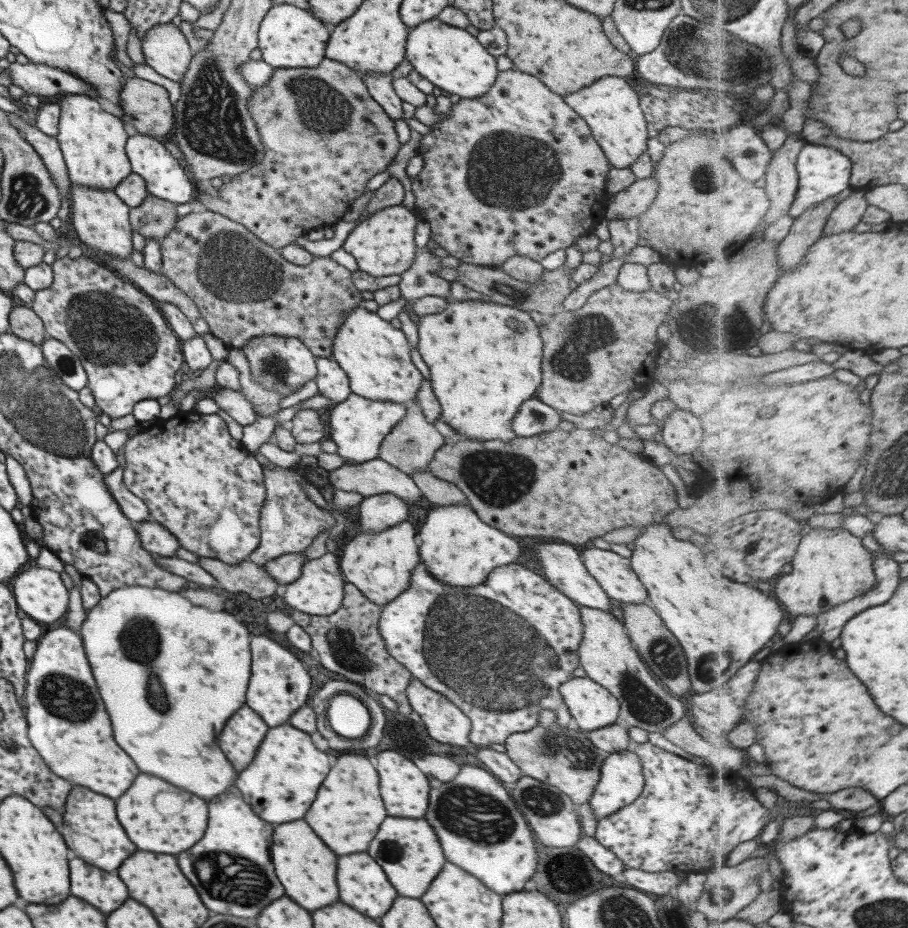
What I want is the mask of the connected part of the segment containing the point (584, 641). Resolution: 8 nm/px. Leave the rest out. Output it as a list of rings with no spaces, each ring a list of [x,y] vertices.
[[[578,605],[580,620],[582,621],[582,635],[578,644],[579,667],[586,672],[586,677],[606,688],[619,703],[617,721],[626,726],[637,726],[647,732],[661,732],[670,724],[687,716],[687,707],[681,704],[676,696],[663,689],[653,674],[646,668],[635,649],[630,645],[624,626],[607,611]]]

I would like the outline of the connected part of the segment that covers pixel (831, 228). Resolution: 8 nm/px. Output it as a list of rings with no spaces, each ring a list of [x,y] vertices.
[[[865,190],[846,193],[844,200],[830,214],[824,234],[832,235],[855,228],[862,221],[869,205]]]

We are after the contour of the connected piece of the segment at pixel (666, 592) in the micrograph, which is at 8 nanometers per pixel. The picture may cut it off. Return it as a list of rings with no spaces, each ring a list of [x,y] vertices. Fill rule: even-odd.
[[[652,523],[645,525],[640,534],[635,538],[633,550],[631,550],[630,567],[639,579],[639,582],[645,587],[648,600],[653,604],[653,608],[657,610],[657,616],[663,620],[665,628],[677,638],[677,642],[681,644],[685,658],[687,658],[687,670],[689,670],[689,680],[691,683],[691,694],[697,692],[707,692],[711,690],[711,680],[707,682],[699,678],[699,666],[701,662],[711,656],[711,654],[733,654],[733,660],[737,658],[737,662],[741,662],[741,666],[745,666],[759,650],[765,648],[767,642],[771,642],[777,634],[777,628],[781,623],[785,622],[788,613],[779,600],[769,598],[767,593],[763,594],[757,588],[751,588],[747,584],[739,584],[739,582],[731,582],[729,578],[713,578],[707,574],[707,570],[703,568],[703,554],[697,546],[693,546],[697,539],[675,540],[671,536],[670,528],[662,523]]]

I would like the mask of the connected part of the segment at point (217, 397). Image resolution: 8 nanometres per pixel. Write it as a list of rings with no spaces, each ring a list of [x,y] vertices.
[[[216,387],[207,395],[215,401],[219,409],[224,410],[242,427],[251,425],[257,417],[252,404],[239,391]]]

